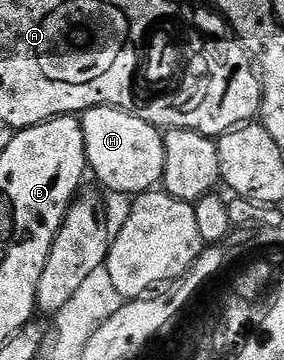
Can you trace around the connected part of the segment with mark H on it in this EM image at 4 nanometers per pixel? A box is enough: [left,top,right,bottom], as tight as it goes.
[82,106,166,196]

